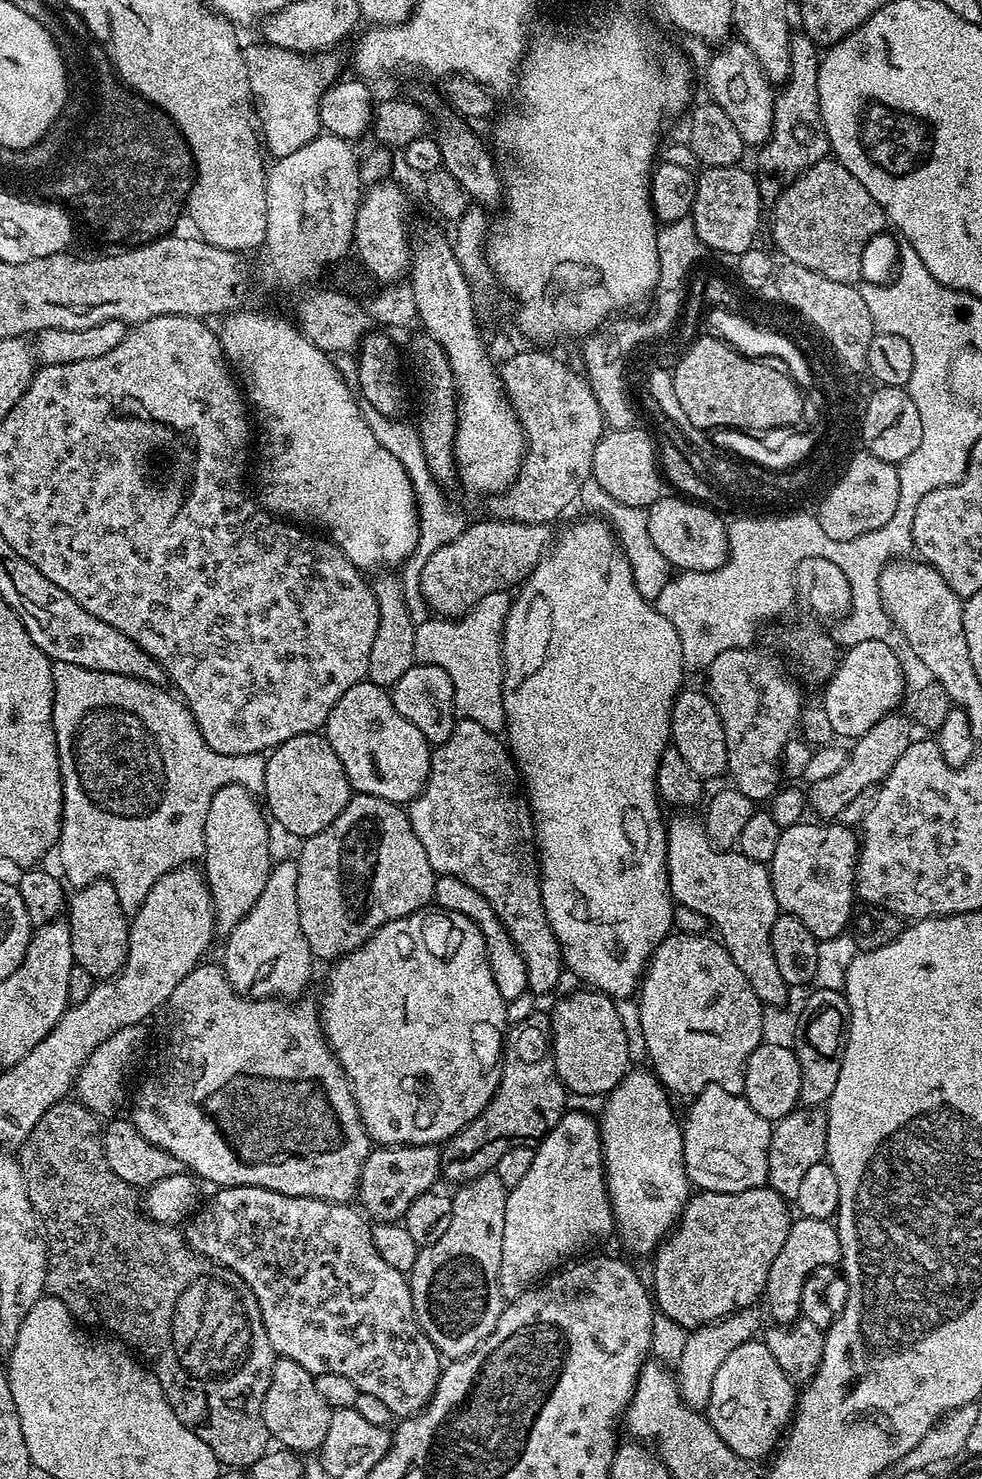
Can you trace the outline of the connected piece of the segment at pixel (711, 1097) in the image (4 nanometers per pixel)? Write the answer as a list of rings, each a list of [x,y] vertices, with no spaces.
[[[706,1086],[706,1090],[702,1090],[696,1096],[691,1097],[688,1108],[688,1118],[684,1118],[682,1127],[684,1129],[684,1165],[686,1166],[686,1174],[689,1181],[697,1189],[706,1192],[741,1192],[742,1190],[750,1190],[751,1188],[762,1188],[768,1183],[768,1151],[770,1150],[770,1138],[772,1137],[773,1121],[762,1118],[762,1114],[757,1114],[754,1106],[750,1106],[750,1102],[744,1100],[743,1095],[735,1096],[730,1094],[730,1090],[722,1090],[722,1086]]]

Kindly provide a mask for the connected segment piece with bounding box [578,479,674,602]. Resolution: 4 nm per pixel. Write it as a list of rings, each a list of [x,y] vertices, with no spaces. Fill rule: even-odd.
[[[593,479],[582,486],[578,504],[588,511],[585,513],[599,514],[611,524],[613,532],[616,533],[616,541],[620,543],[620,548],[630,562],[630,570],[634,574],[634,586],[638,586],[638,594],[642,594],[642,598],[646,598],[649,602],[655,602],[658,594],[662,594],[662,589],[666,587],[666,582],[673,579],[674,569],[650,539],[648,509],[622,506],[622,502],[614,502],[614,498],[610,498],[610,494],[606,494],[606,490],[602,490],[602,486],[598,486],[598,482]]]

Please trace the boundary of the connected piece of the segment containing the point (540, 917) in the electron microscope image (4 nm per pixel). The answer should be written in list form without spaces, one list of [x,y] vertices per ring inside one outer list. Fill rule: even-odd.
[[[463,718],[457,719],[450,738],[446,738],[446,742],[437,744],[432,748],[430,774],[426,786],[412,799],[412,803],[407,805],[406,811],[410,818],[410,826],[414,826],[414,834],[418,834],[418,842],[422,842],[422,847],[426,849],[426,858],[430,858],[432,871],[442,876],[462,878],[462,882],[466,882],[466,886],[472,886],[474,890],[478,890],[478,894],[482,894],[482,898],[486,898],[490,902],[490,906],[494,906],[494,914],[498,914],[498,918],[504,924],[504,929],[508,931],[510,938],[516,943],[522,958],[526,962],[528,991],[536,998],[554,991],[556,983],[560,980],[560,972],[565,971],[564,955],[560,952],[560,943],[558,938],[554,936],[554,930],[548,924],[546,910],[542,906],[540,865],[536,850],[536,827],[532,825],[532,810],[528,806],[528,798],[522,787],[522,777],[516,771],[516,764],[512,761],[512,754],[508,750],[507,743],[497,733],[482,730],[482,726],[478,726],[478,722],[470,722]]]

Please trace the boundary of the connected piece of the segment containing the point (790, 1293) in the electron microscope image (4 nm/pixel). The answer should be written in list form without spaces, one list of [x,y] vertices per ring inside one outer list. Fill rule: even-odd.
[[[805,1216],[793,1219],[786,1234],[786,1243],[778,1253],[778,1258],[774,1258],[774,1263],[770,1265],[770,1274],[764,1287],[763,1299],[768,1300],[768,1312],[776,1319],[773,1321],[777,1325],[787,1326],[793,1320],[801,1319],[801,1304],[806,1282],[821,1271],[819,1268],[828,1268],[831,1264],[840,1263],[840,1239],[832,1220]]]

